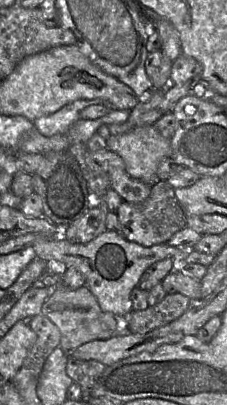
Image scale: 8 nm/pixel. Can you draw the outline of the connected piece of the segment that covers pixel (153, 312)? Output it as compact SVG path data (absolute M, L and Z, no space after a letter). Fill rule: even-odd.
M173 292L145 310L133 310L127 316L132 333L146 334L181 317L192 304L187 296Z

